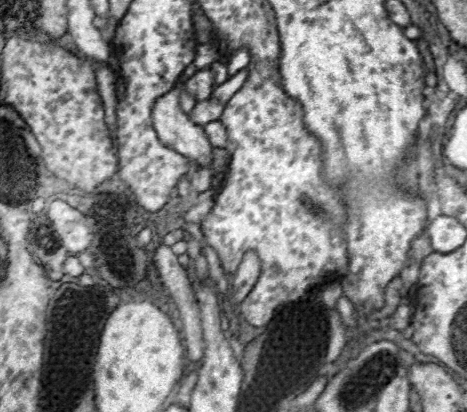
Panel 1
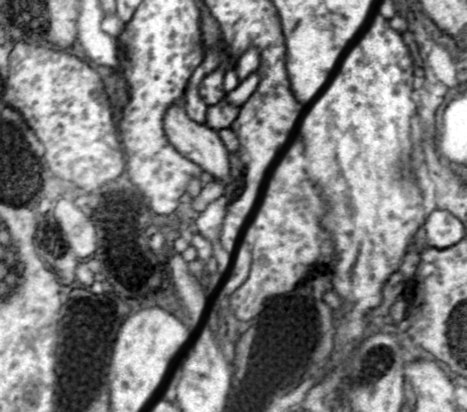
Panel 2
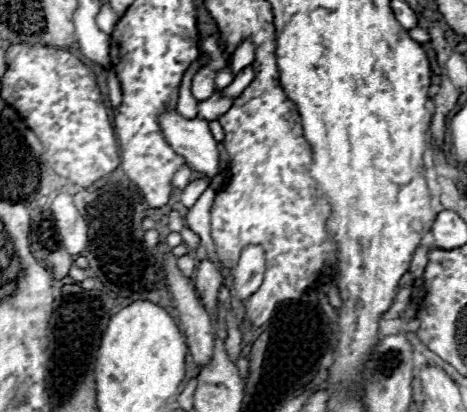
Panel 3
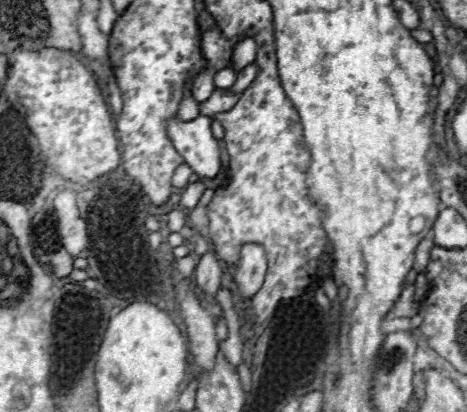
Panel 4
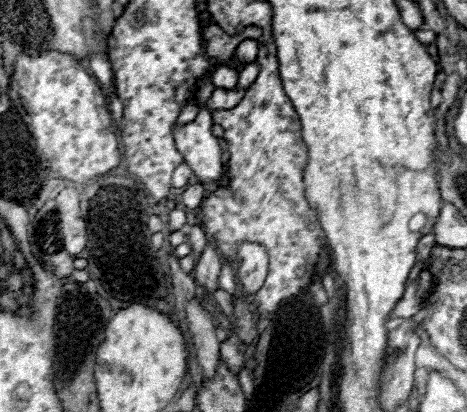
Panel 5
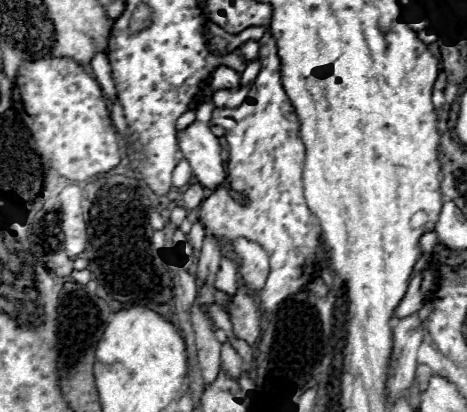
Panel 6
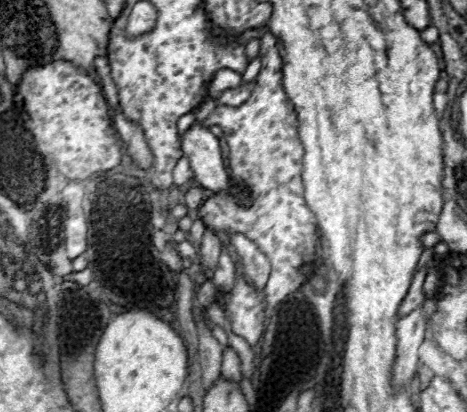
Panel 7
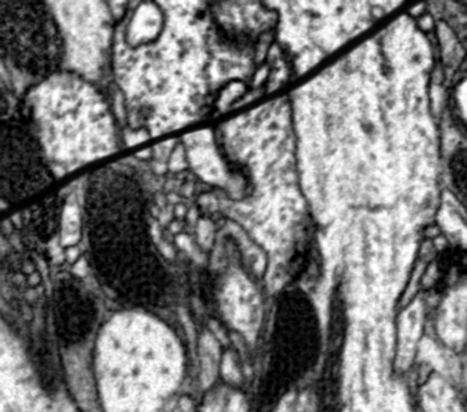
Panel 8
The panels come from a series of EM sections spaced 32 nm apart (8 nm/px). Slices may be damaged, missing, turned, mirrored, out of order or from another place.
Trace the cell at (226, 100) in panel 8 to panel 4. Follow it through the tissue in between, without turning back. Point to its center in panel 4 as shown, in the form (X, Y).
(226, 78)

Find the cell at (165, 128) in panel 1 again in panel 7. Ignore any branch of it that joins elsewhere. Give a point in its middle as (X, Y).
(202, 148)

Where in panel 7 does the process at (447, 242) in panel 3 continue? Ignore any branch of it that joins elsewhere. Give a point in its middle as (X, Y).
(454, 227)

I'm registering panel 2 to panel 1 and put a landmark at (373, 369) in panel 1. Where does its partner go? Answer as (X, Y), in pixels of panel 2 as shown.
(366, 365)

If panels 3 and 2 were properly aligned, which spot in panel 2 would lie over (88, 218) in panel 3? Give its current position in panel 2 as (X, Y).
(95, 222)

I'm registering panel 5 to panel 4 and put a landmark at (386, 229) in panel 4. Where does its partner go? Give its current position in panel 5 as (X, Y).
(386, 229)

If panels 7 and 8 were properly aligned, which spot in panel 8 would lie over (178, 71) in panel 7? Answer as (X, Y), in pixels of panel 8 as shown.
(182, 79)

